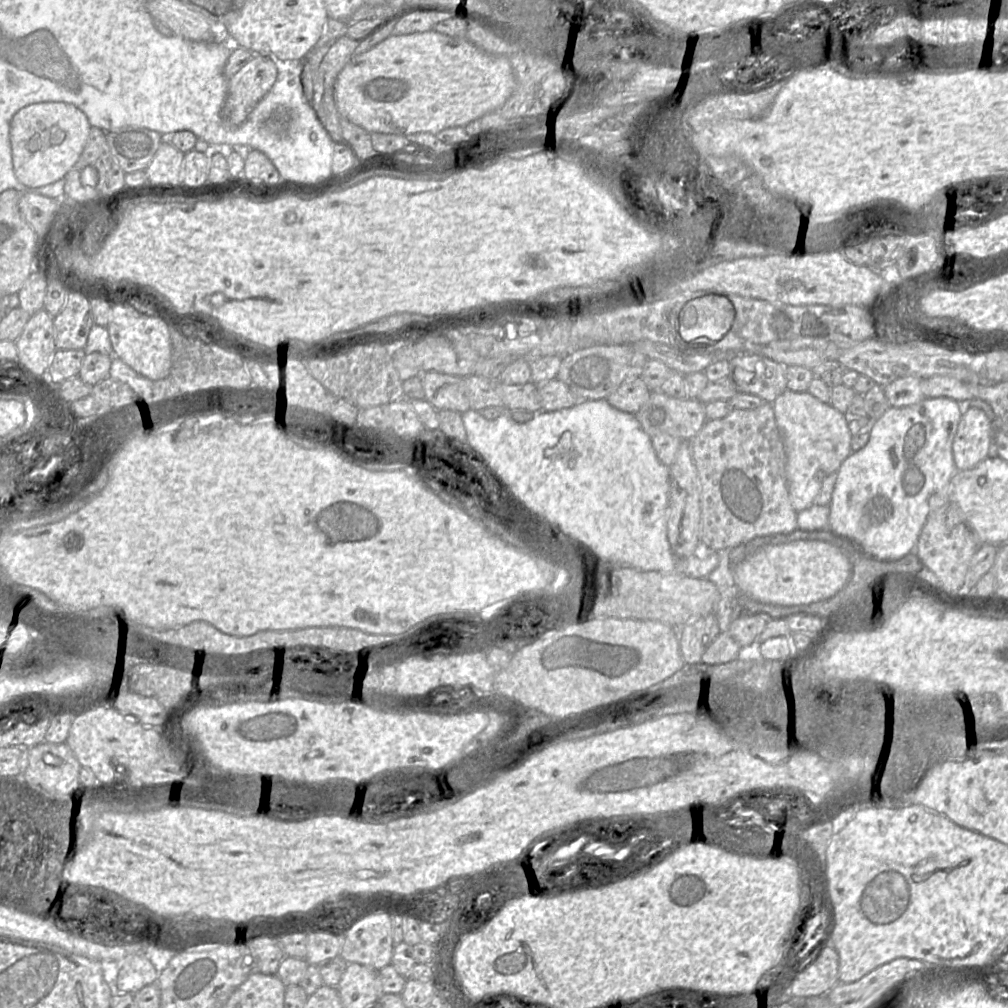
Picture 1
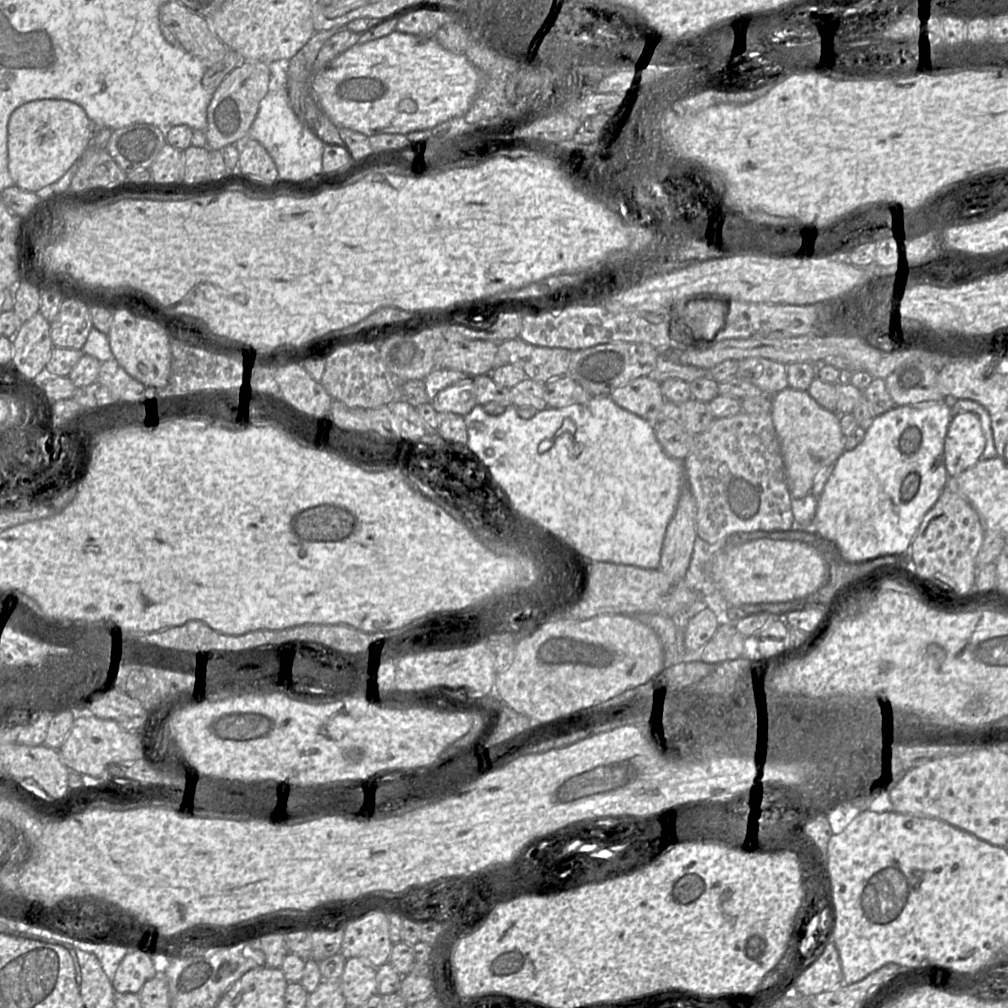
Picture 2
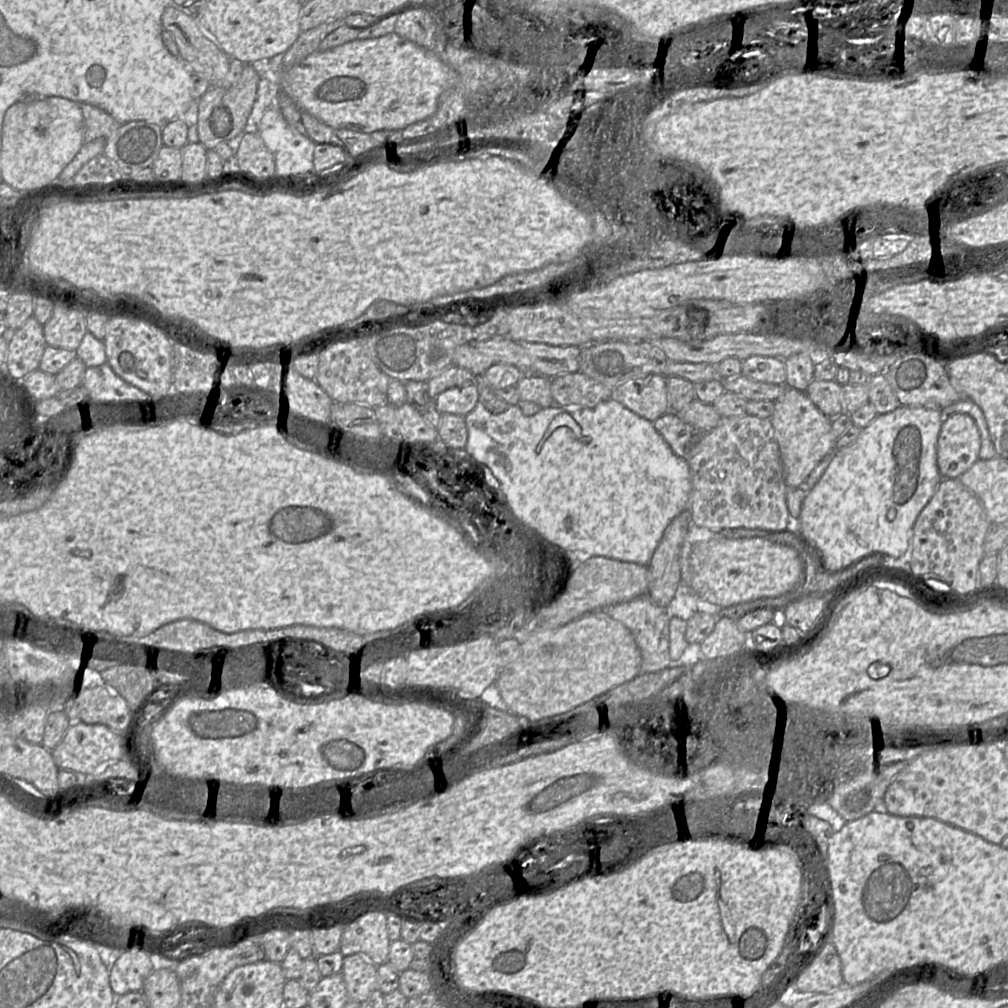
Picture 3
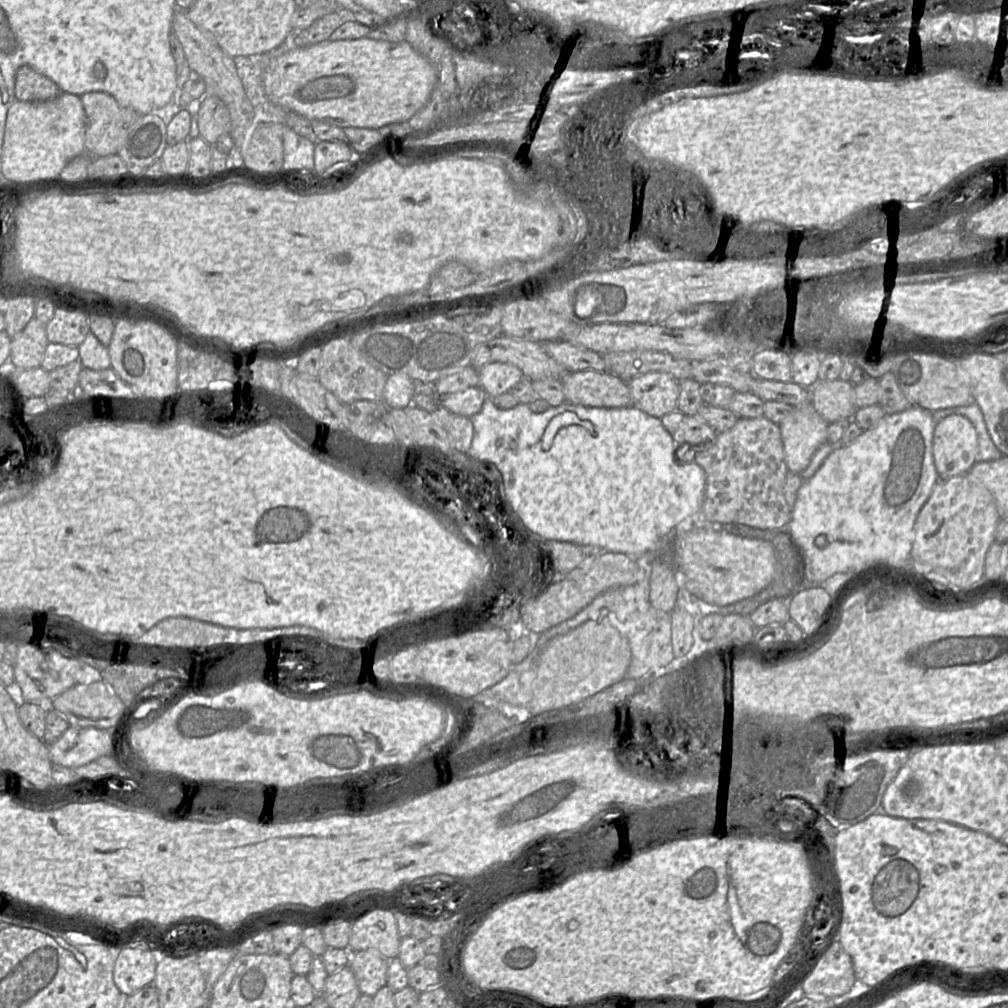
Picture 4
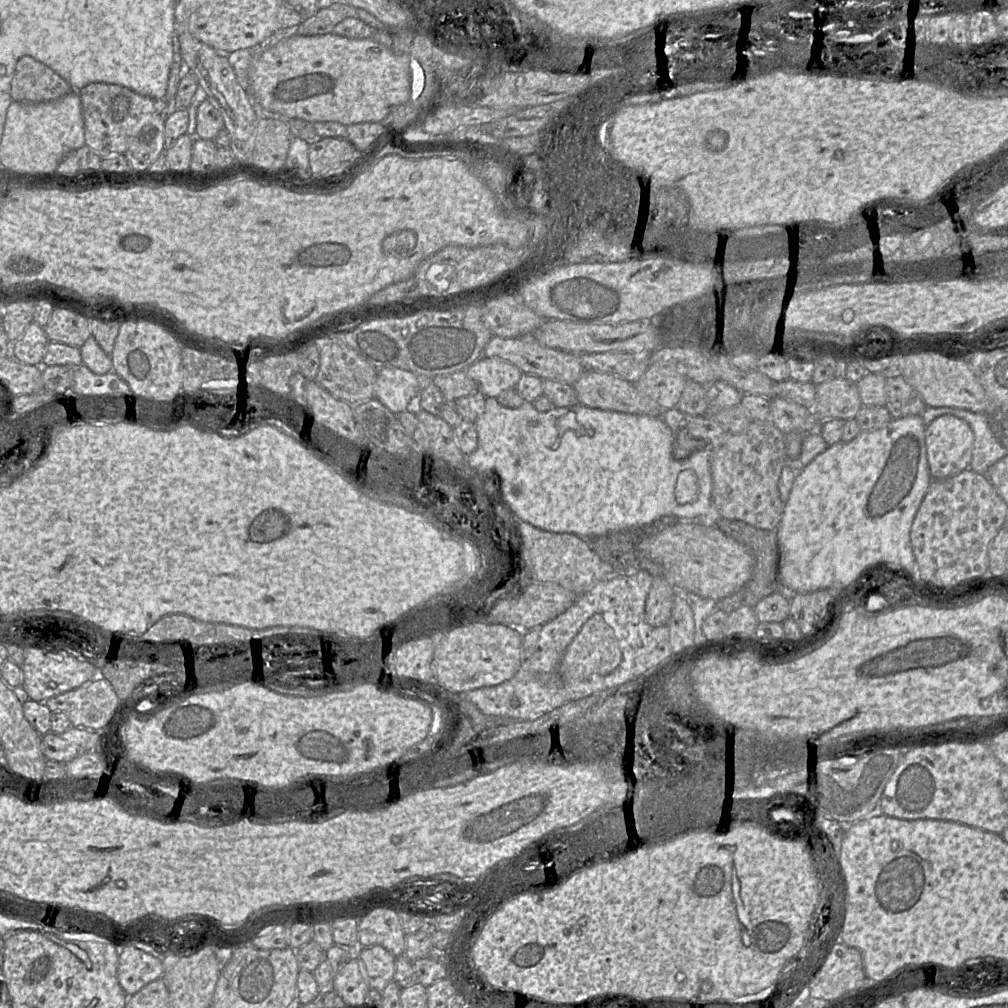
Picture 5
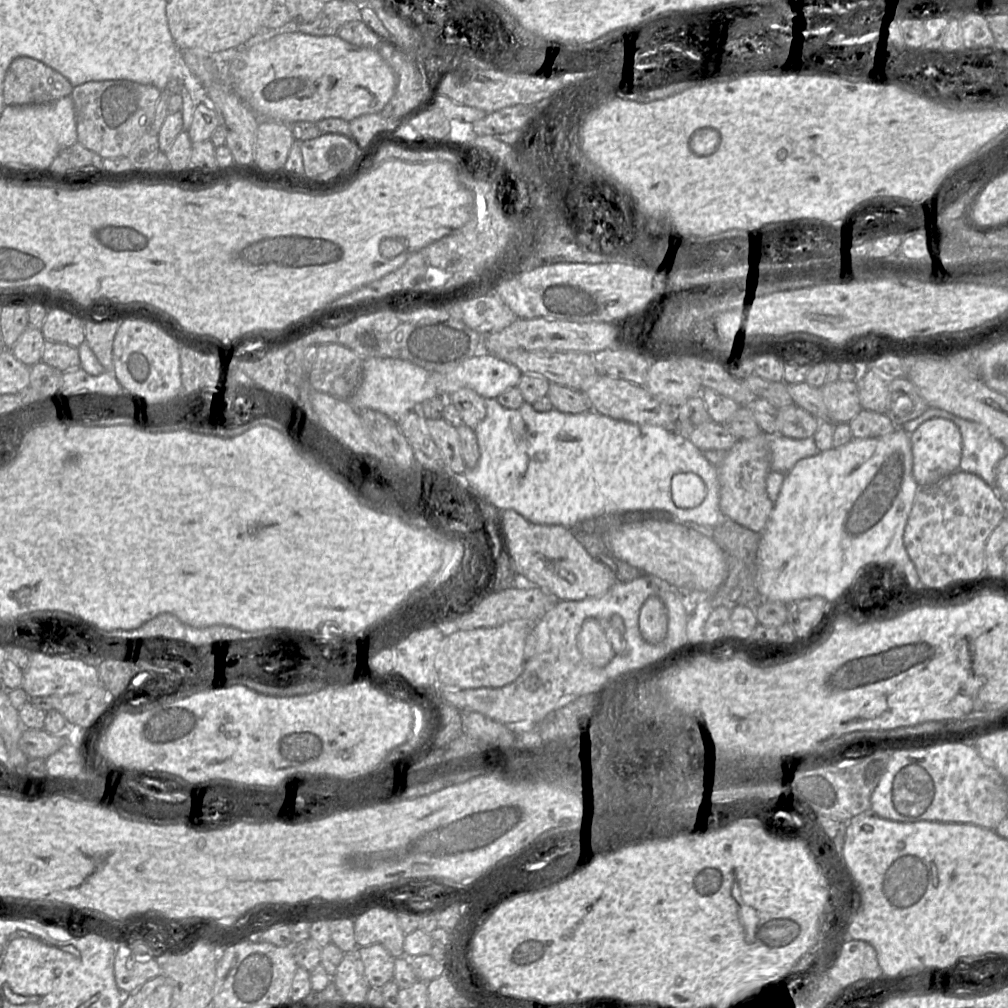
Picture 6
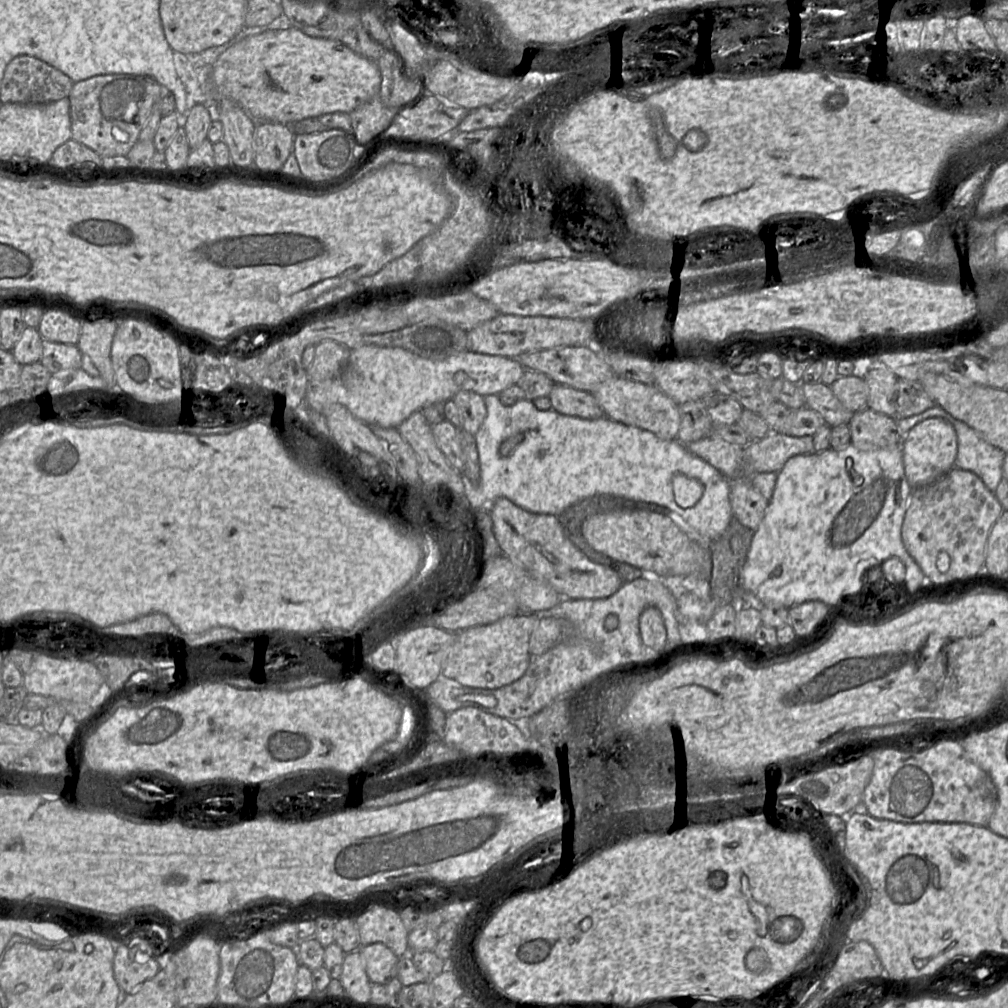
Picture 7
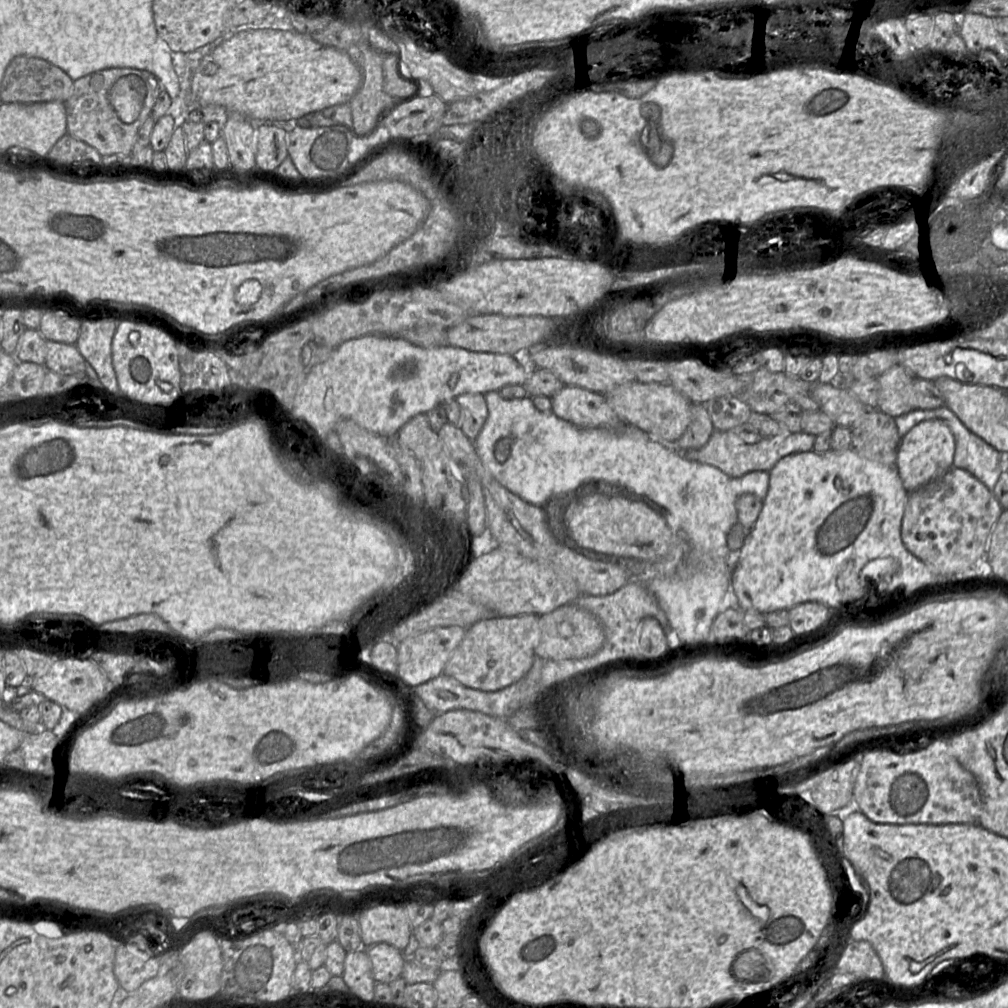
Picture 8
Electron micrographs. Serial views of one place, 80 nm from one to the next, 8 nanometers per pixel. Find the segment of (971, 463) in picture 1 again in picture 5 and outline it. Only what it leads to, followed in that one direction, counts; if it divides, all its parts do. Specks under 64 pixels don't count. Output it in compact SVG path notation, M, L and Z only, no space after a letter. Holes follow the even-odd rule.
M943 415L928 424L925 445L932 480L945 480L968 469L973 442L968 423L955 416Z

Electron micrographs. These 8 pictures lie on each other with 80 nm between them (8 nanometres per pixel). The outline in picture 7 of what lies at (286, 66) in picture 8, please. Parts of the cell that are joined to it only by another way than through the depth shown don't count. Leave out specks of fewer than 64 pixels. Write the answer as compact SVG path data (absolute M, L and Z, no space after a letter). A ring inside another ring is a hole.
M294 27L246 37L219 56L212 74L217 88L217 107L220 100L231 100L248 116L281 124L327 113L351 113L360 105L378 98L381 87L381 74L375 62L356 54L340 41L313 38Z

